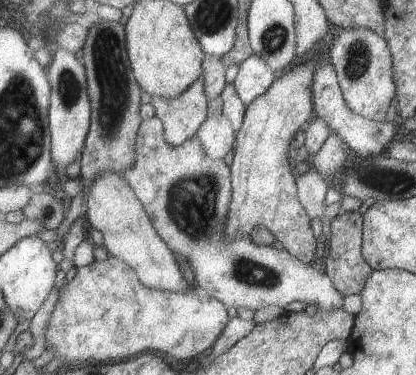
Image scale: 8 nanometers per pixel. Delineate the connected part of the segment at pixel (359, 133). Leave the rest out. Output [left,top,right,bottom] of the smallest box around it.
[314,56,398,158]

